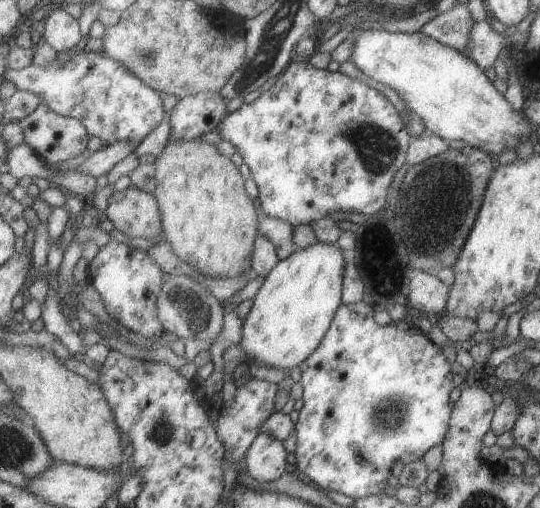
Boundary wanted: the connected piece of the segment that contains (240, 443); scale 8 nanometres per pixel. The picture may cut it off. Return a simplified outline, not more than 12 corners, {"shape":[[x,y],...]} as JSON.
{"shape":[[251,378],[215,427],[236,463],[274,412],[277,384]]}

